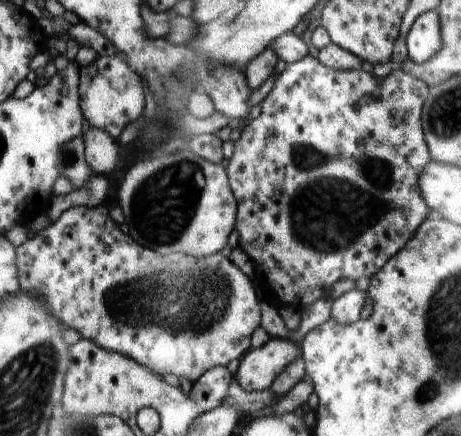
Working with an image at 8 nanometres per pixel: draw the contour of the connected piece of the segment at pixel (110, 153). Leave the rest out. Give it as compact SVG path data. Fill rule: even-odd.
M89 128L83 136L85 142L85 162L95 172L111 172L117 166L117 148L113 140L103 132Z

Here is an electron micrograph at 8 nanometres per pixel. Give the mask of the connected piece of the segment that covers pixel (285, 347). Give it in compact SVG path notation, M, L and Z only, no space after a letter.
M271 338L261 348L247 352L245 360L239 360L235 382L243 392L269 390L273 380L297 358L301 358L299 344Z

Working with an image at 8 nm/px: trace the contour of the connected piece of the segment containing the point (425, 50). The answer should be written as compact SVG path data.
M425 12L417 16L405 36L405 46L407 46L407 58L411 62L419 66L431 62L443 48L439 14Z

